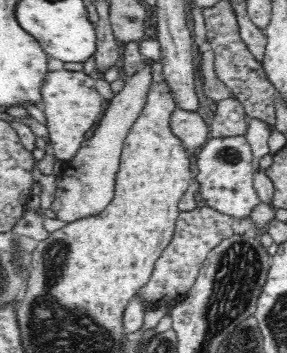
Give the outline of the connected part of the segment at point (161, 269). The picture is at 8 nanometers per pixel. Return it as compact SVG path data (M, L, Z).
M208 206L180 212L171 242L155 261L148 283L137 291L137 295L145 299L145 311L160 309L166 303L177 304L177 301L194 285L208 252L230 235L248 233L252 227L251 217L234 219Z

